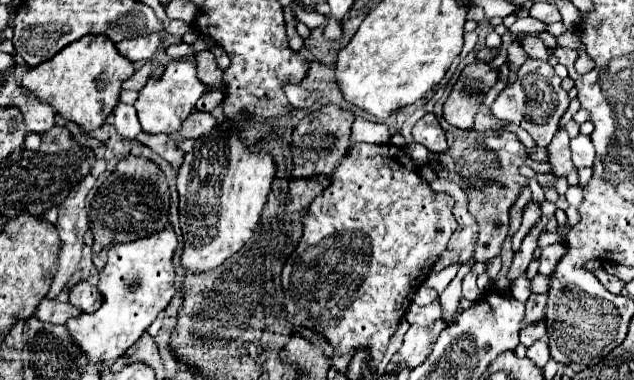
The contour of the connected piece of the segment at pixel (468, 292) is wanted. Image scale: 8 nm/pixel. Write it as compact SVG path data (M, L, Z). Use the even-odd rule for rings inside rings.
M467 273L465 279L463 279L463 297L475 301L475 299L479 299L481 295L483 295L483 293L481 293L479 287L477 287L477 275L475 275L475 273Z

